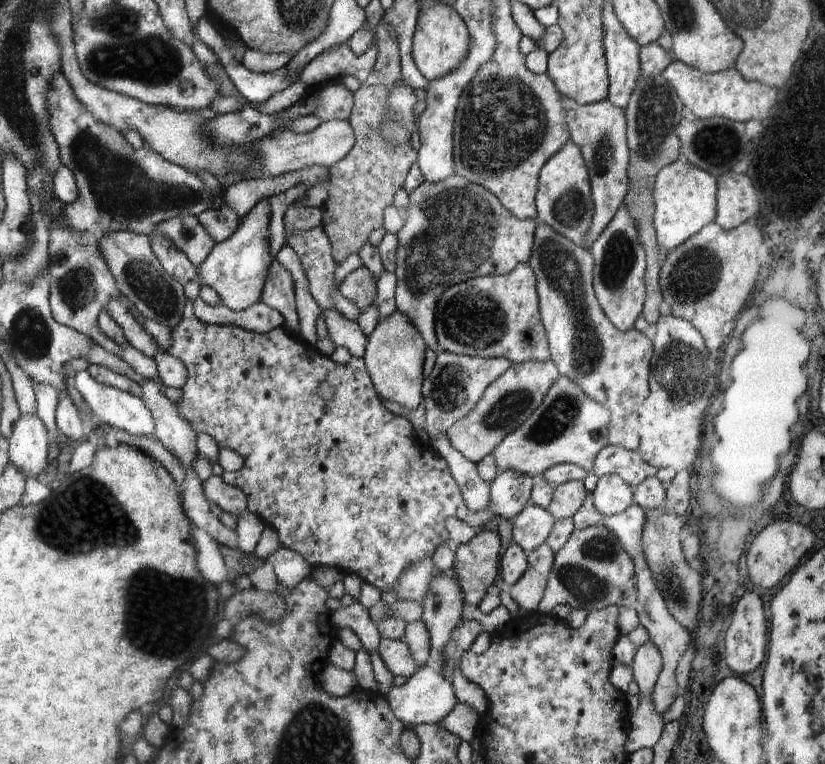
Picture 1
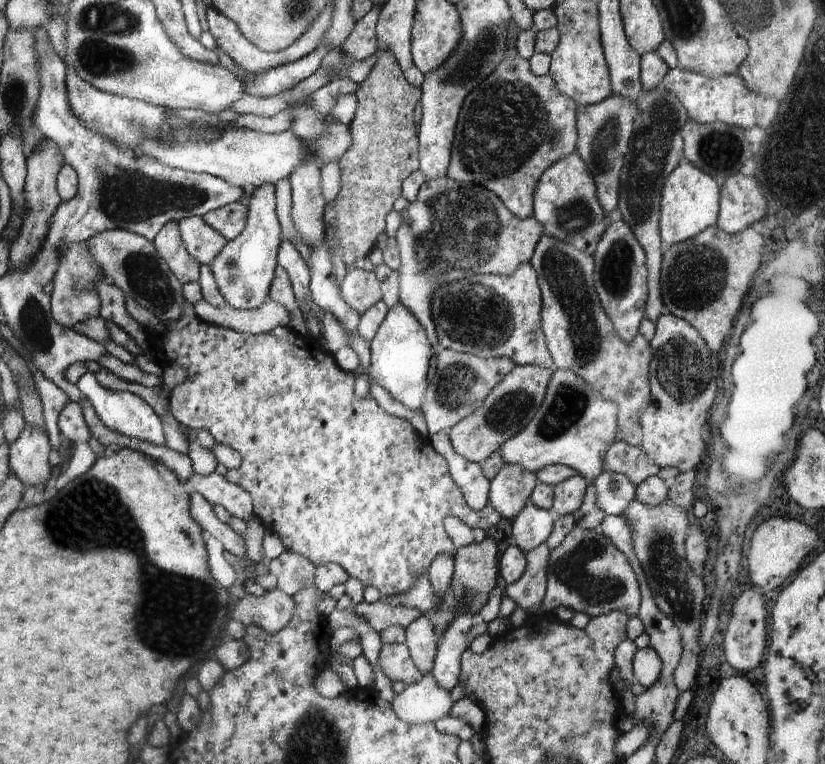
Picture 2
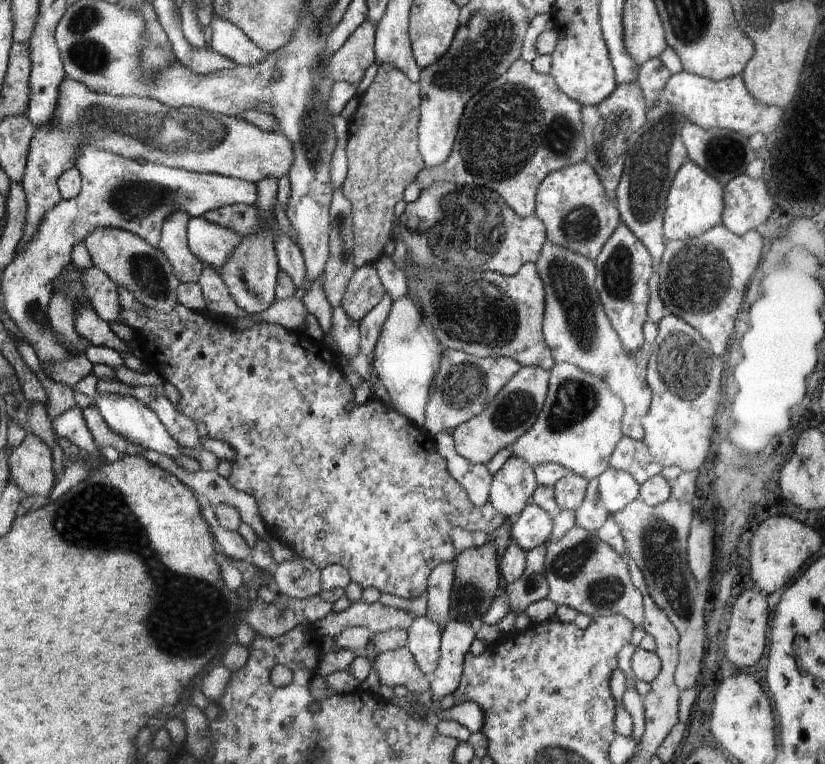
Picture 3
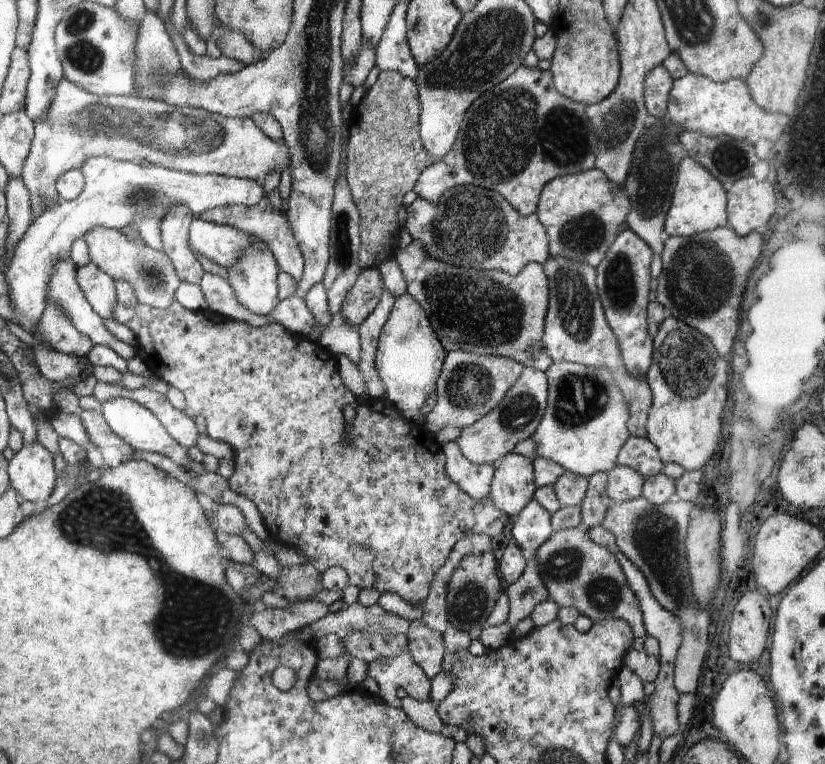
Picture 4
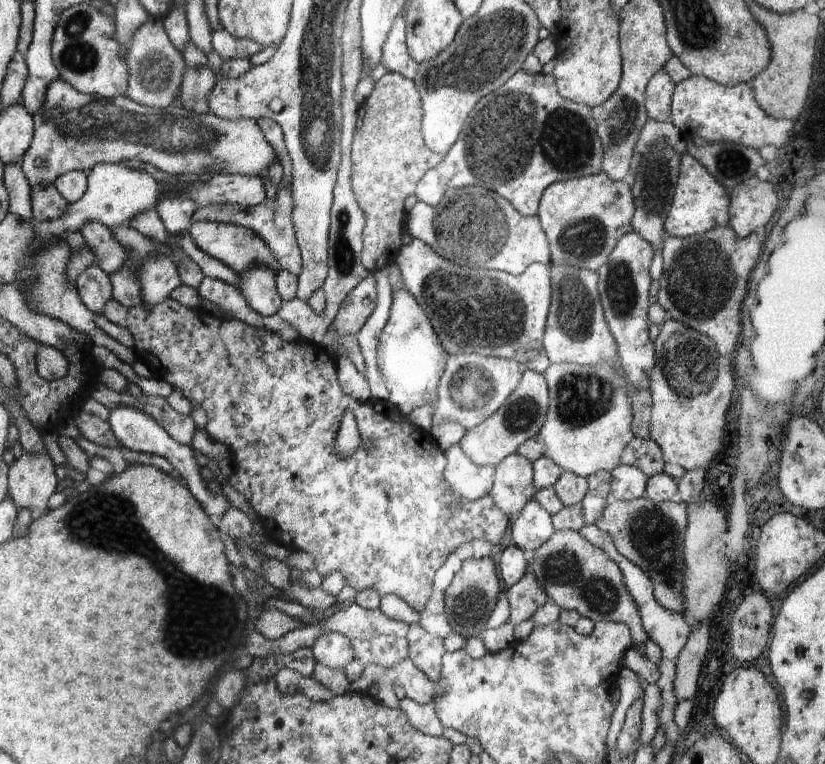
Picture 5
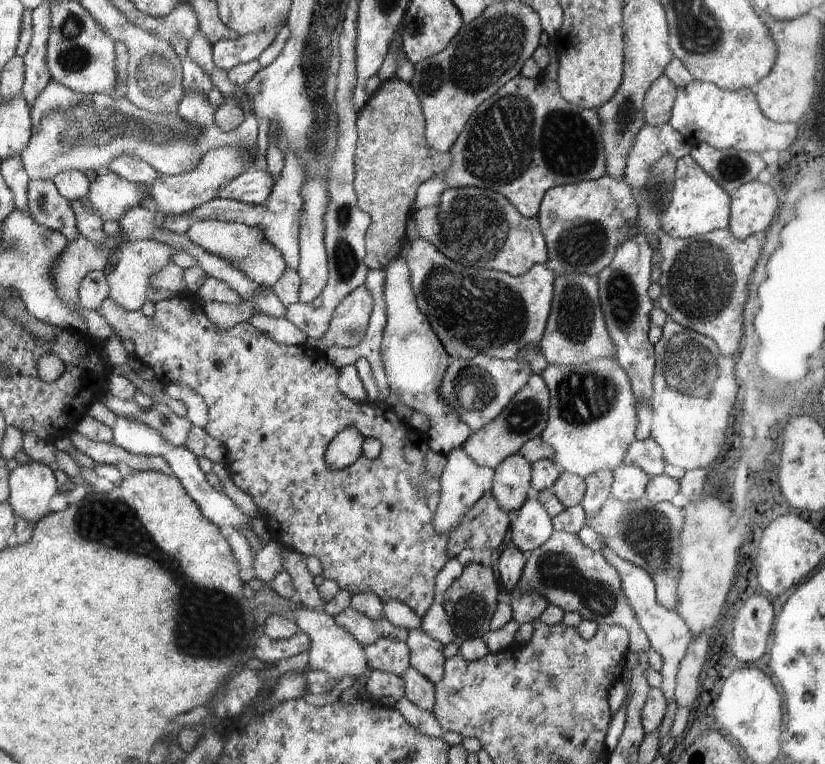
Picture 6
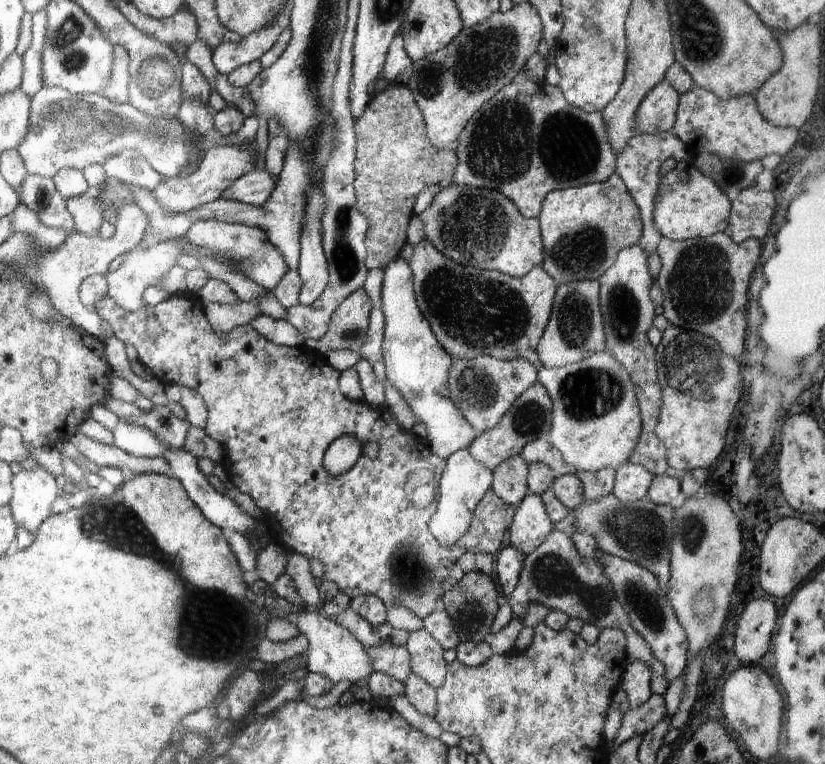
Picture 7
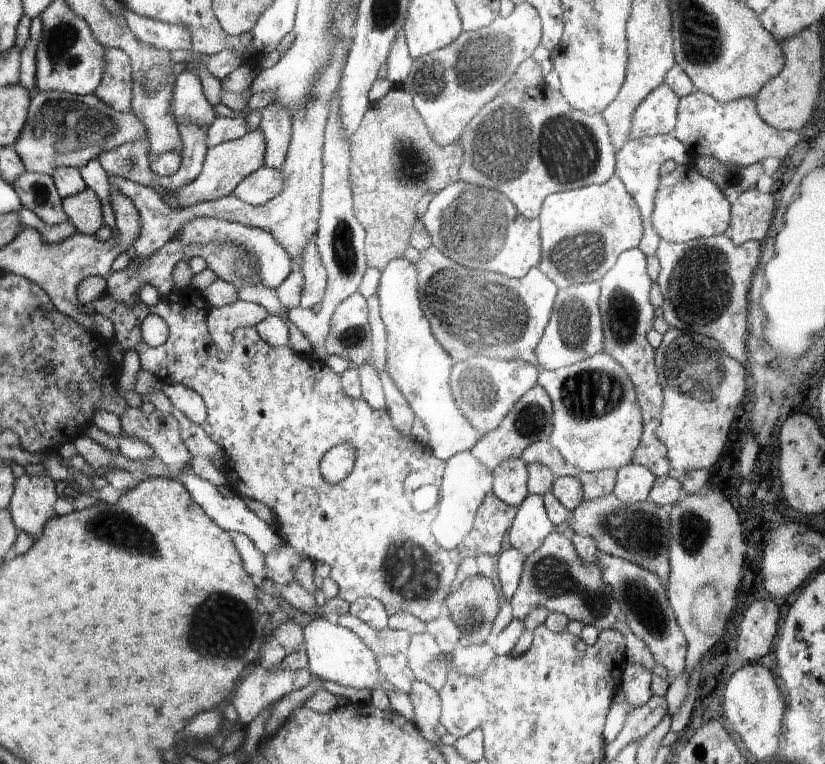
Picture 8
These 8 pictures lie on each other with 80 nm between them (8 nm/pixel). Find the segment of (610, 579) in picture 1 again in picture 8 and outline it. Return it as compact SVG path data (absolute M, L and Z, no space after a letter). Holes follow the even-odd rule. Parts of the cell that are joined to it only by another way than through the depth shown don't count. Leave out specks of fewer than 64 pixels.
M552 531L542 546L526 557L521 579L510 600L513 619L496 638L496 654L510 655L520 635L524 632L527 614L536 608L546 609L549 613L565 614L570 621L590 625L599 631L615 629L625 640L625 657L628 665L640 665L654 672L657 664L649 648L627 628L623 612L611 597L609 588L601 579L600 569L595 564L580 560L571 538Z

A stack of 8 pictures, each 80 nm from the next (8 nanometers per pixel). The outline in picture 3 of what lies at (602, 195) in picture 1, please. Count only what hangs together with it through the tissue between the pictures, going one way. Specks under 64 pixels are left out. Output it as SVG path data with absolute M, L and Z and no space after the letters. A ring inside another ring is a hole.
M639 81L616 85L614 92L597 105L584 105L581 110L586 141L585 162L599 176L605 191L614 200L615 190L624 170L627 140L646 122L646 103Z

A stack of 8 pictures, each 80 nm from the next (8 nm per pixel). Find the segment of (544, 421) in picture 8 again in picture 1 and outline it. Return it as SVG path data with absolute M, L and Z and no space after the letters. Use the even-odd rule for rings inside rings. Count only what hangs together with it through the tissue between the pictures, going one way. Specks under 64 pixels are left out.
M551 360L511 363L504 374L488 385L476 406L463 419L448 428L446 436L451 445L470 462L477 463L482 460L493 452L508 433L530 418L558 375L559 370Z

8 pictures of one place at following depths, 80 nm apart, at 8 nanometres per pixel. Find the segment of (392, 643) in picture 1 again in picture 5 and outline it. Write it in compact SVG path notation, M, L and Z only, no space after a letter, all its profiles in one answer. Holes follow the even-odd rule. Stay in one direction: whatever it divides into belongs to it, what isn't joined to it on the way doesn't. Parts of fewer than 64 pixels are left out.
M409 656L388 668L365 665L362 676L356 683L350 684L347 694L364 693L370 684L378 684L376 698L389 709L400 708L394 687L404 688L406 697L418 704L428 704L435 698L434 682L414 666Z

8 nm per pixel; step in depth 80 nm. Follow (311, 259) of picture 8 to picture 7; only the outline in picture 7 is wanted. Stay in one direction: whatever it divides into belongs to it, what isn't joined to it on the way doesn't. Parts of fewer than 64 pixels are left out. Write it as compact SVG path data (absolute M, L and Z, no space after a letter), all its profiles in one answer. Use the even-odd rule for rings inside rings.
M320 188L311 196L307 215L311 222L302 229L301 251L297 268L302 286L299 292L300 305L312 305L321 298L327 288L329 272L321 243L321 217L324 206Z

